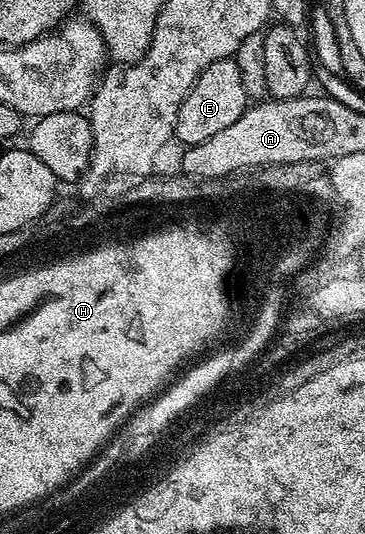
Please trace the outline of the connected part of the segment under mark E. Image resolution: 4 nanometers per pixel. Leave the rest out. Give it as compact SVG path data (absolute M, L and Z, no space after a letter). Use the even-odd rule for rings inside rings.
M234 59L209 63L209 67L201 71L197 83L193 83L189 95L185 95L181 111L177 111L174 140L180 141L183 147L205 143L205 139L213 139L217 131L225 131L225 127L237 123L248 108L245 83L241 83L241 71Z

